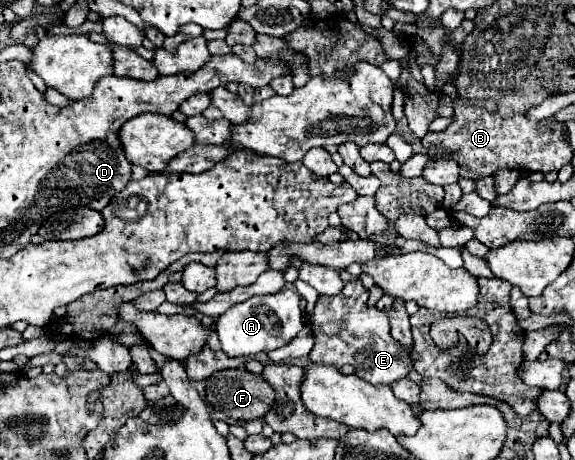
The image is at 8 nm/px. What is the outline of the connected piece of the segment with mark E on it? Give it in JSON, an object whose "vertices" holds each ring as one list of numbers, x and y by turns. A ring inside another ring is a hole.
{"vertices":[[361,280,347,282,343,292,329,298,319,296,315,302,315,310,311,314,311,330,315,338,315,346,309,352,309,360,313,364,327,364,341,368,343,364,351,364,355,374,371,384,391,386,393,382,407,378,413,370,411,350,405,350,391,334,389,320,383,310,377,306,369,306,369,290,361,284]]}

